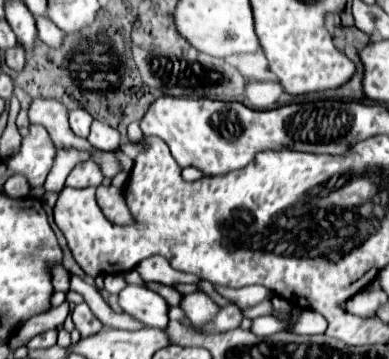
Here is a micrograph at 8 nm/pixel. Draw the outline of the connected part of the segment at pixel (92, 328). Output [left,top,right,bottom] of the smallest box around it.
[72,302,102,338]

